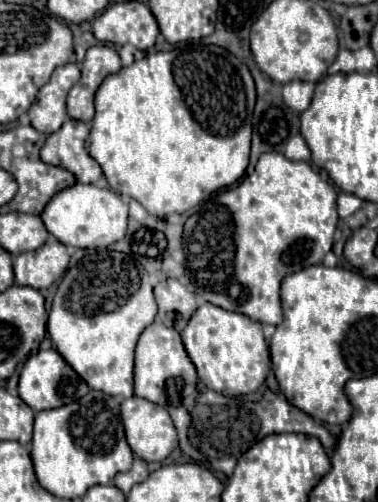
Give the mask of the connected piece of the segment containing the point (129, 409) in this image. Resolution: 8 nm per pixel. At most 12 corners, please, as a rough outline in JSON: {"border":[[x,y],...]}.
{"border":[[141,397],[121,403],[133,453],[163,461],[177,443],[165,407]]}

